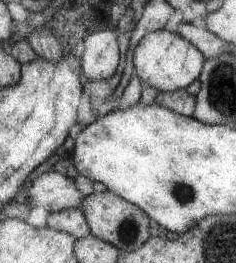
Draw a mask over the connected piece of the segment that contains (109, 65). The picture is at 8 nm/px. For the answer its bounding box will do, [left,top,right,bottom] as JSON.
[79,29,119,80]

